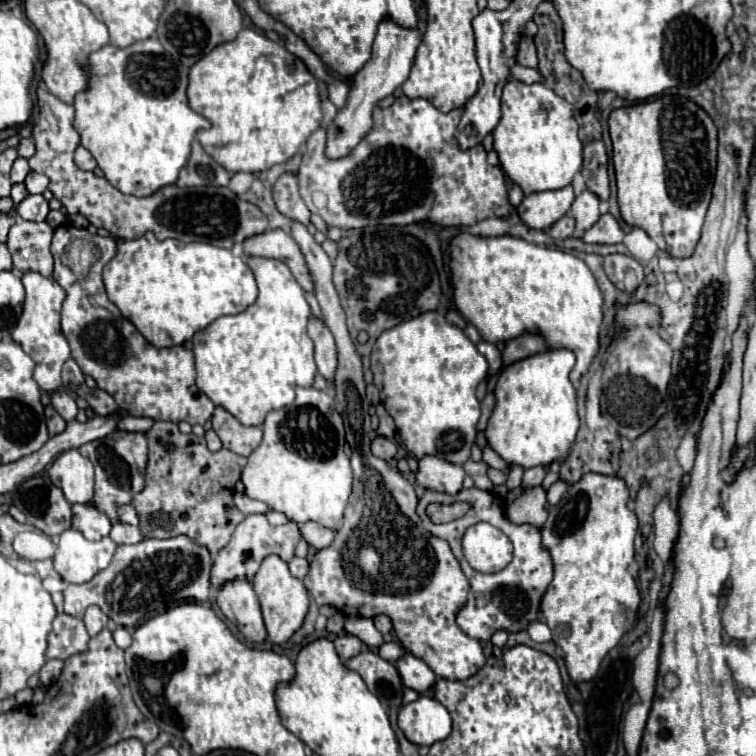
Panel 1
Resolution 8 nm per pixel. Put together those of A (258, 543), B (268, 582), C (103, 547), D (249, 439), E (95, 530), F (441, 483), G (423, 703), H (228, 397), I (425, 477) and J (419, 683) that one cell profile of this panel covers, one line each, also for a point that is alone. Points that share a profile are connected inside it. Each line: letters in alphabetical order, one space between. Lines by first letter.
A
B
C
D
E
F I
G
H
J

